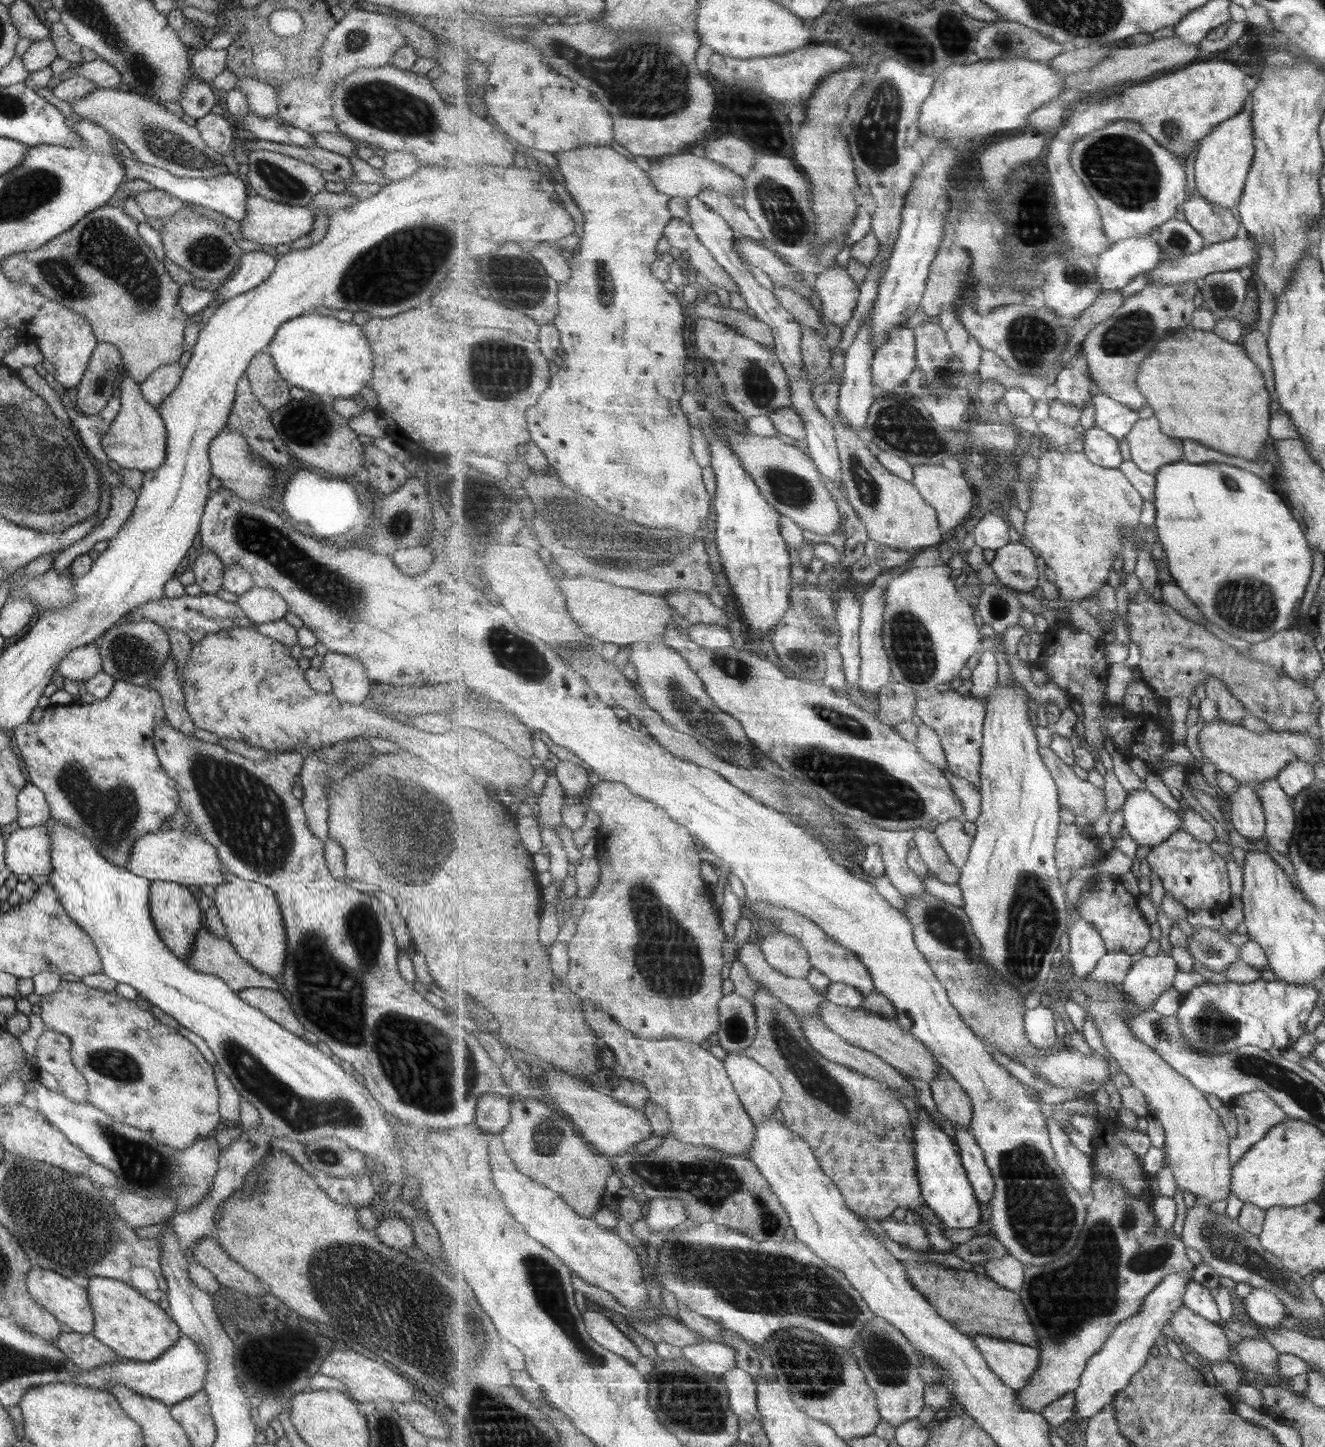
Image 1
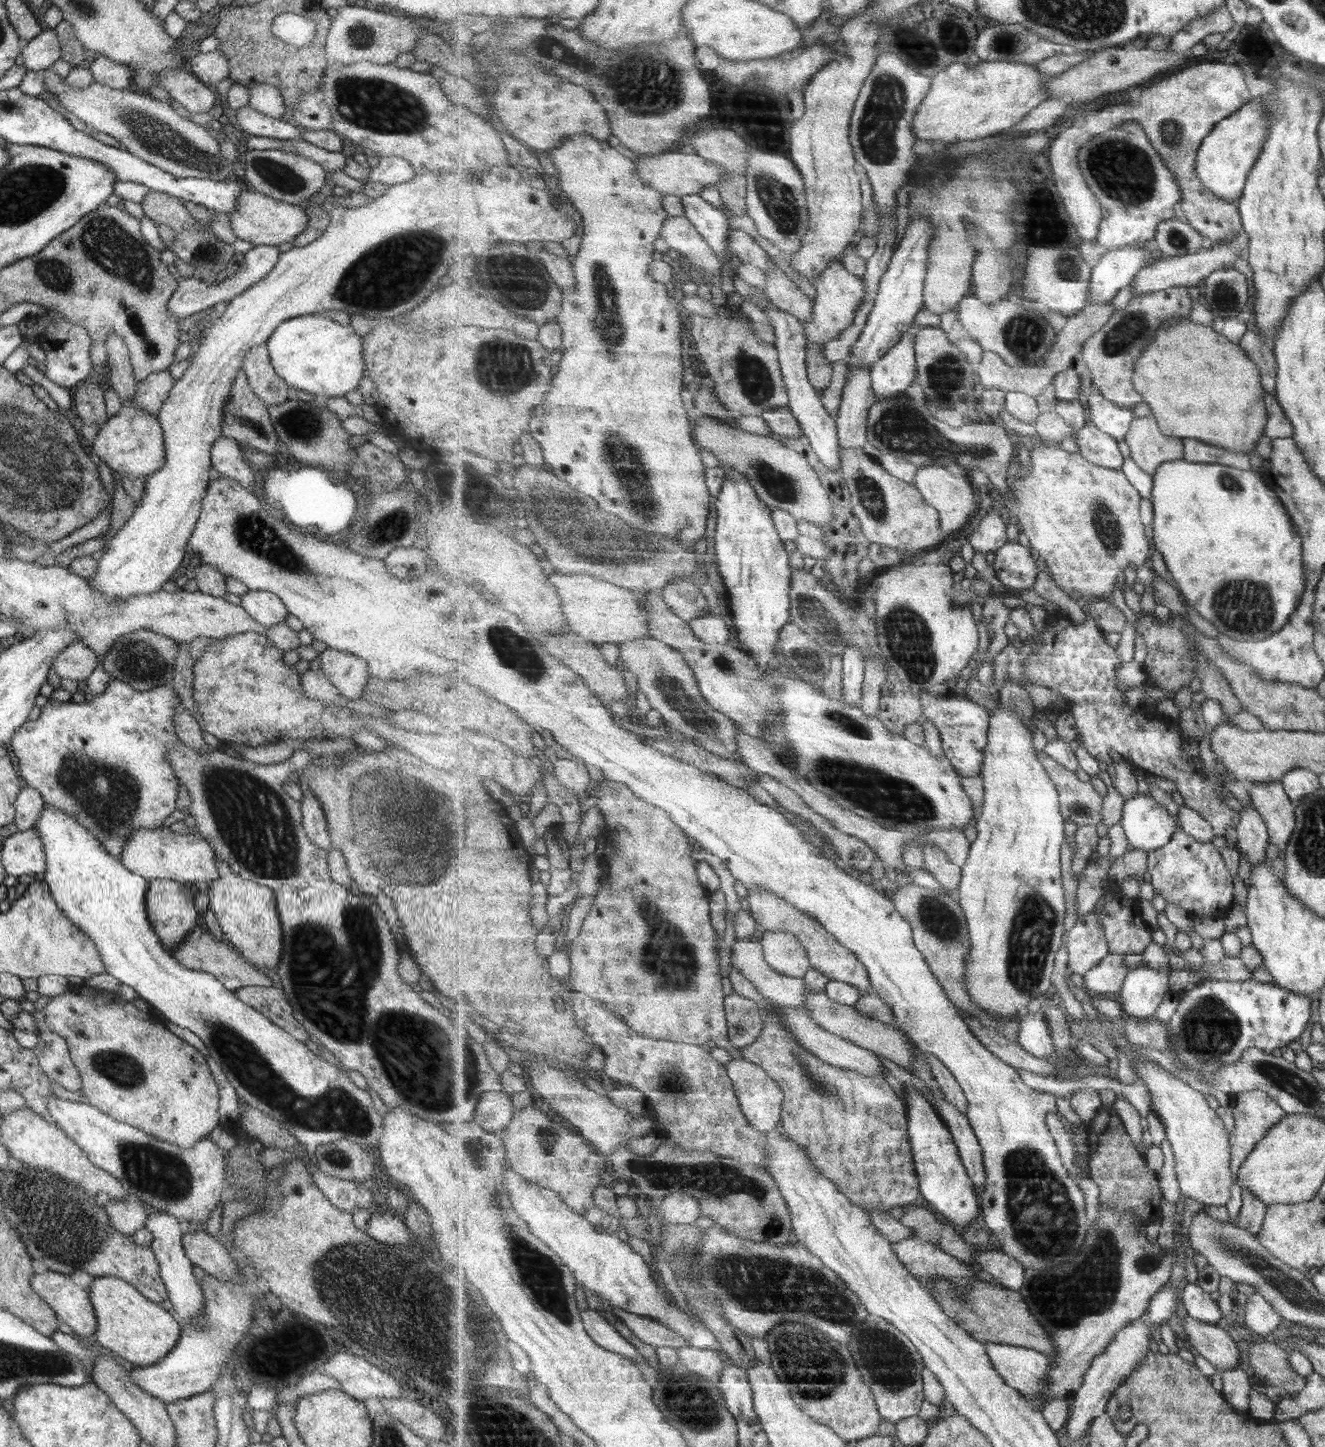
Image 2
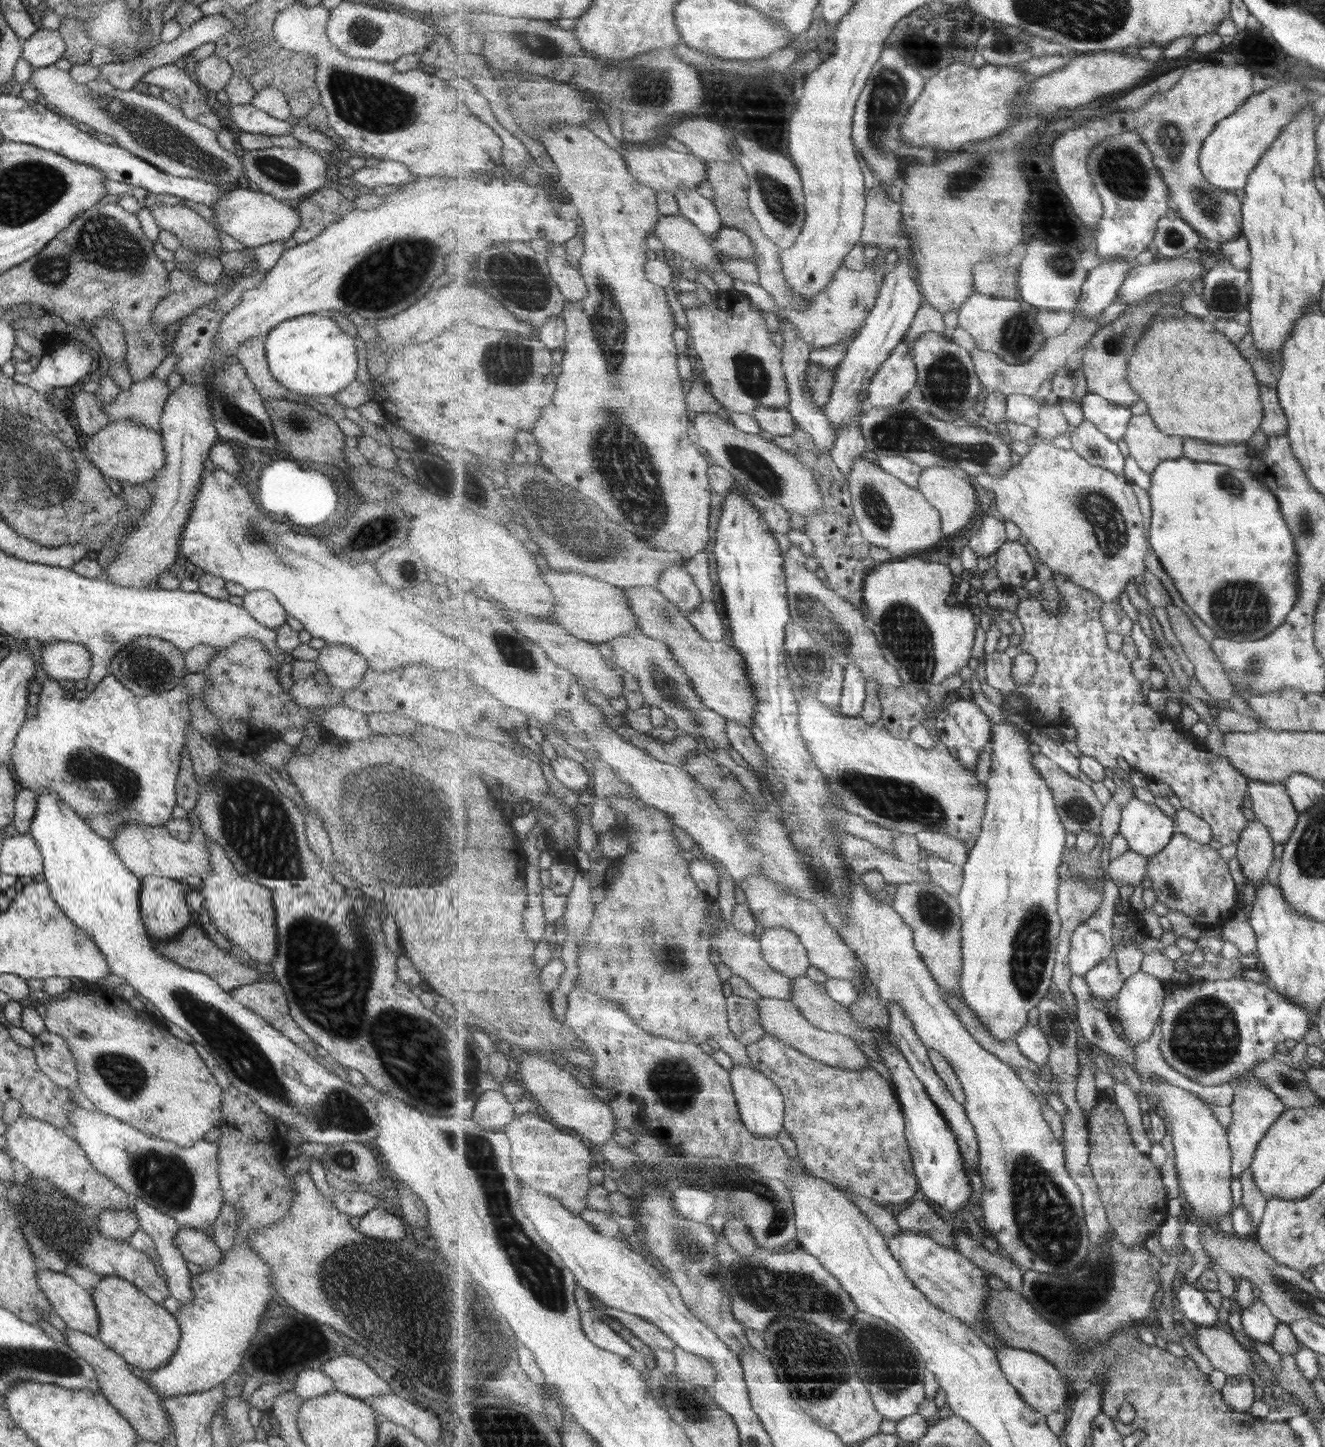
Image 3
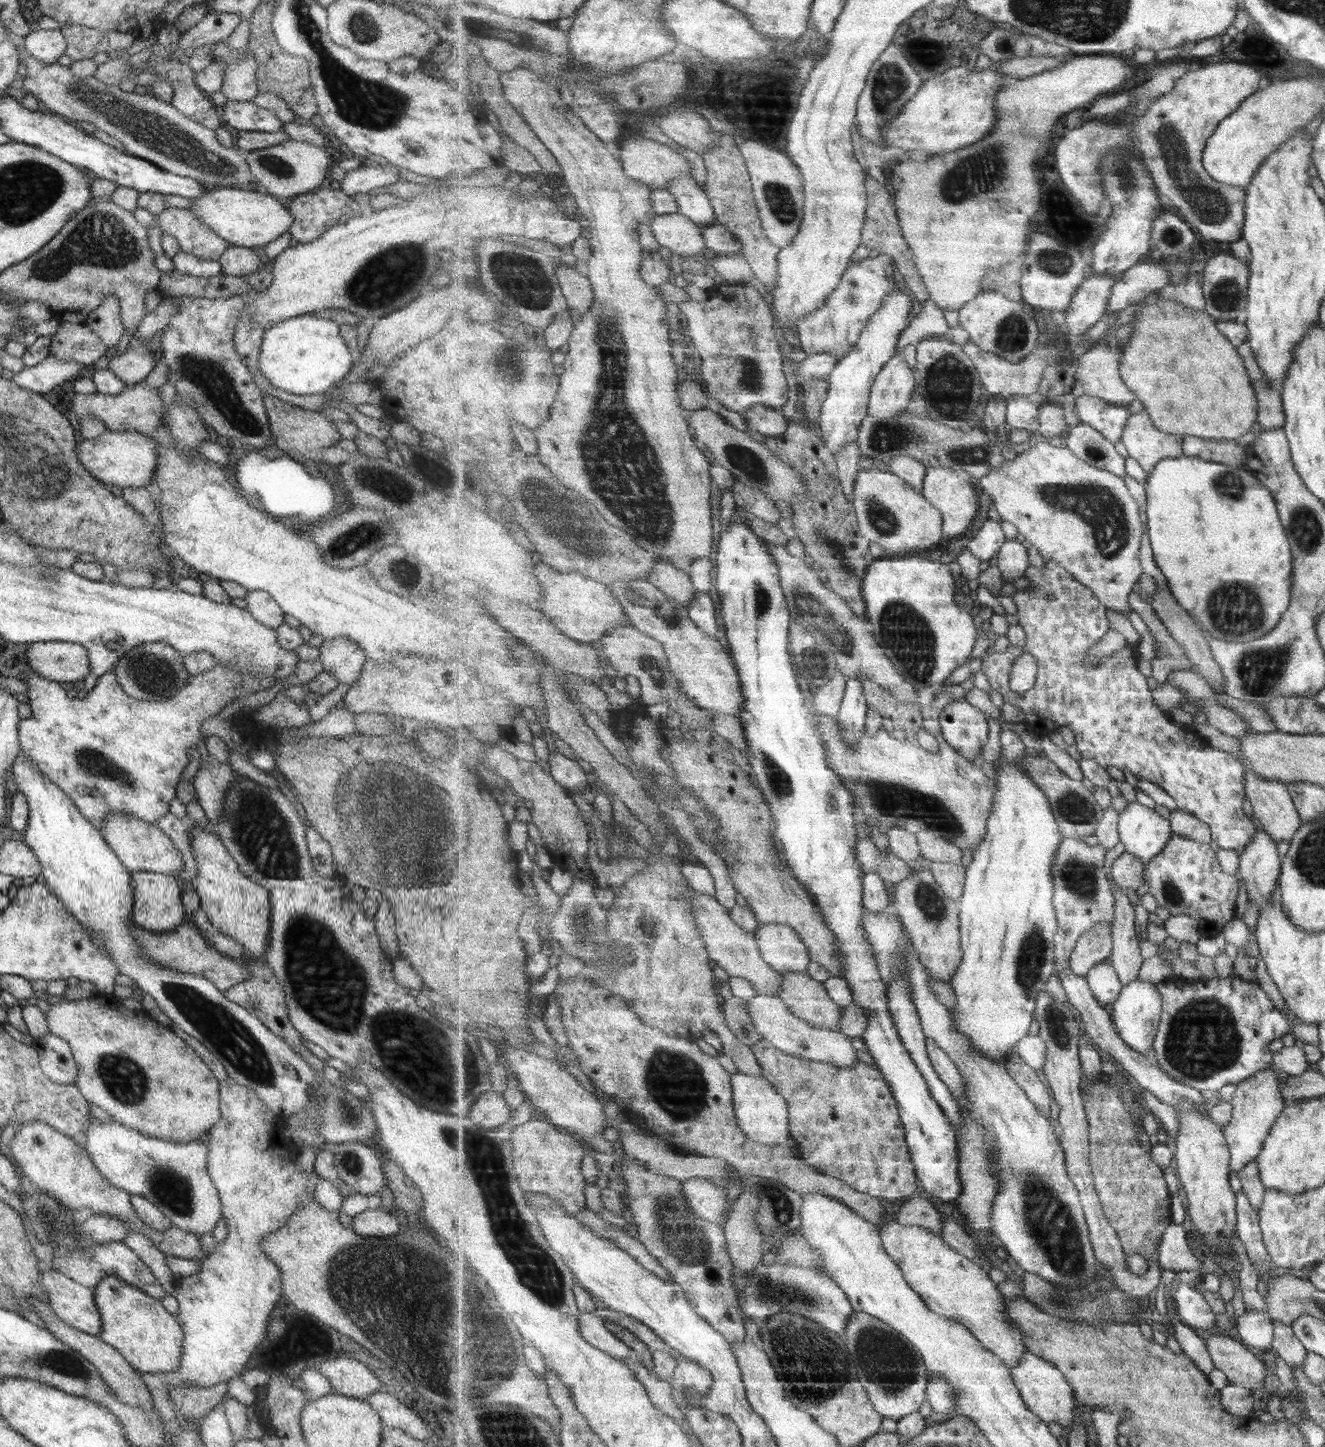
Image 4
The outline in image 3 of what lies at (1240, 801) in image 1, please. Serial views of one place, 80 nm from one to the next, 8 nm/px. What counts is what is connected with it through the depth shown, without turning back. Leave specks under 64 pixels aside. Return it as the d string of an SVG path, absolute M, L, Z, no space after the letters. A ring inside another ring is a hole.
M1254 819L1248 822L1248 828L1244 830L1237 844L1236 854L1242 873L1254 888L1259 887L1259 883L1265 878L1267 868L1271 866L1271 860L1273 860L1271 856L1273 844L1271 844L1272 838L1269 838L1269 835L1267 827Z

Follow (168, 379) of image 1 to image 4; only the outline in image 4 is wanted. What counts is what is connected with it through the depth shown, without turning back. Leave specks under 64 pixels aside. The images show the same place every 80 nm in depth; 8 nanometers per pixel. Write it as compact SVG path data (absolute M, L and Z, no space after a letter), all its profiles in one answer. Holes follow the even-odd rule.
M144 382L127 385L117 395L73 394L69 409L76 419L83 419L83 415L91 415L105 424L106 431L135 431L141 435L151 436L157 427L161 426L163 418L163 403L158 397L157 389L149 389Z

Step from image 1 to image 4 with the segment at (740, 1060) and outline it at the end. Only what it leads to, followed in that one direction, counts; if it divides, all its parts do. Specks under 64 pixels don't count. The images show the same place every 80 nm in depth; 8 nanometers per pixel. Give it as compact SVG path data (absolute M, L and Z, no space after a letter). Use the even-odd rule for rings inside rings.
M738 1071L732 1074L733 1098L736 1109L736 1119L741 1126L741 1130L745 1131L745 1135L749 1139L761 1144L775 1146L776 1144L789 1144L792 1139L789 1130L788 1102L783 1094L773 1086L769 1079L762 1076L743 1074Z

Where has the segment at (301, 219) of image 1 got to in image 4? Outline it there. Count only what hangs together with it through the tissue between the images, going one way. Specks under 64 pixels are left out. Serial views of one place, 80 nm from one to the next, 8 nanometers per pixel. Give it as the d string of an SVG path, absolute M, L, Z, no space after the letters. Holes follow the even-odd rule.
M208 187L198 197L190 199L190 202L188 210L193 216L208 226L219 238L228 242L229 246L252 249L261 247L287 232L292 221L289 211L262 190L243 191L232 187Z

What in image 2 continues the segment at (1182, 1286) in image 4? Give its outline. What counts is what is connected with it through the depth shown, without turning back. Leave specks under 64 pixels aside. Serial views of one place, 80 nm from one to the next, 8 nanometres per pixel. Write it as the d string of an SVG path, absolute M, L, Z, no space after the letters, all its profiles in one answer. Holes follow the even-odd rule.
M1187 1283L1182 1290L1180 1298L1187 1315L1193 1318L1199 1318L1207 1323L1222 1324L1221 1308L1217 1302L1211 1298L1209 1292L1205 1292L1201 1286L1193 1283Z

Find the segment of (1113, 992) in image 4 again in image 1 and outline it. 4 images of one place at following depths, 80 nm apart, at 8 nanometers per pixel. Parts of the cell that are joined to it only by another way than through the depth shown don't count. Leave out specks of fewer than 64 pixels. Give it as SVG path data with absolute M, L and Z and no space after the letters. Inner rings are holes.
M1108 952L1101 958L1095 970L1091 974L1088 974L1088 976L1091 976L1091 979L1095 979L1099 983L1123 985L1133 963L1131 954L1127 954L1126 952Z

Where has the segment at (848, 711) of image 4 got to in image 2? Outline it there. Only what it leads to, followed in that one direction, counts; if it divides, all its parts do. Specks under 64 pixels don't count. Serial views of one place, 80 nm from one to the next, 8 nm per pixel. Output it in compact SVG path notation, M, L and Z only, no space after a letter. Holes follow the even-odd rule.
M852 644L842 657L844 664L844 687L842 700L860 705L862 702L862 688L866 677L866 662L859 646Z

